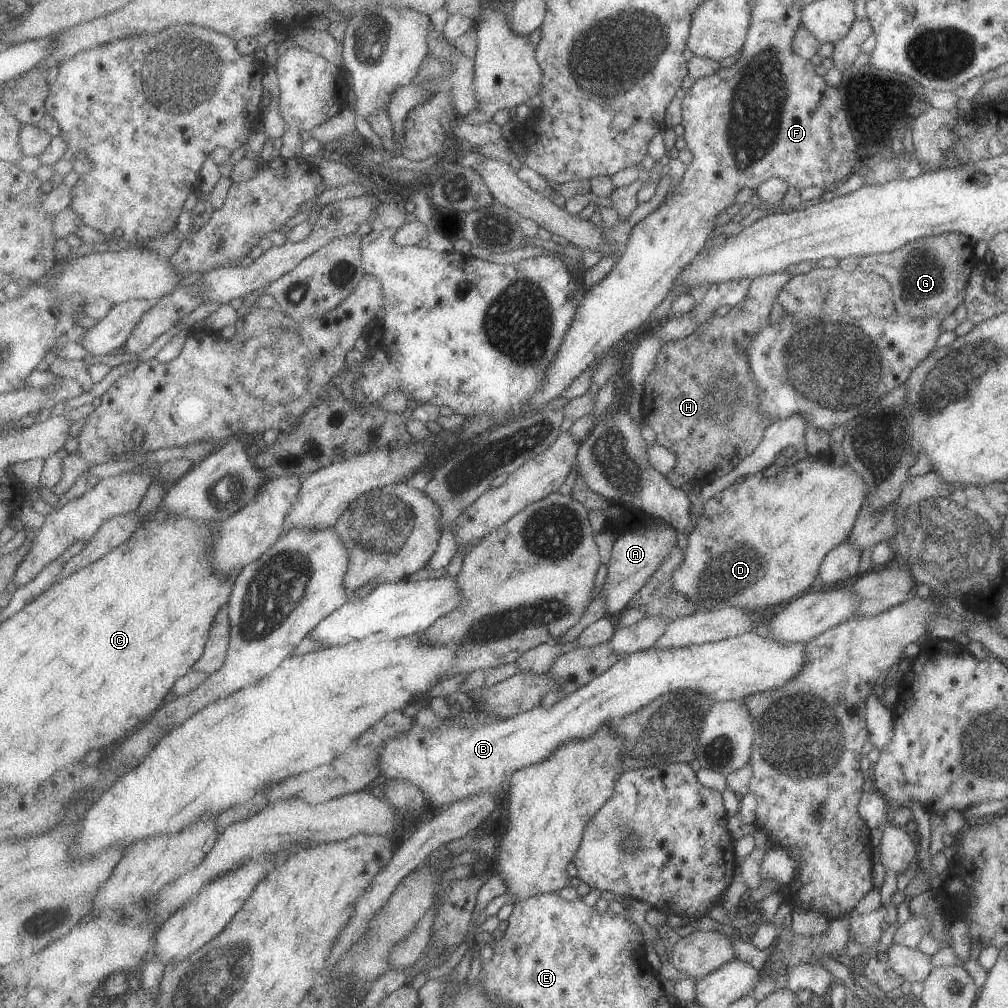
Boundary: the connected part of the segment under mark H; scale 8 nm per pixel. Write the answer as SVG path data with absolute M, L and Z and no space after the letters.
M787 271L756 277L750 283L745 297L738 304L731 307L729 313L725 314L724 317L718 317L714 314L707 318L703 324L697 325L694 332L689 334L685 339L677 340L673 343L665 343L660 347L655 367L651 372L651 390L649 390L649 384L647 384L647 382L643 384L643 396L641 396L641 400L643 400L642 422L646 422L651 431L655 434L655 444L660 445L662 448L669 450L672 454L675 454L675 467L672 469L672 472L669 472L669 475L665 476L666 480L674 488L679 489L685 482L698 487L703 483L709 483L717 478L720 478L721 476L724 476L727 472L729 472L729 470L732 470L741 460L743 460L743 458L746 458L749 454L751 454L751 452L753 452L753 450L759 445L767 426L770 426L771 421L769 421L763 414L757 413L757 392L754 388L752 379L748 376L749 364L746 360L746 353L744 351L746 345L752 340L752 335L758 329L769 323L772 303L776 300L781 288L791 278L792 275Z

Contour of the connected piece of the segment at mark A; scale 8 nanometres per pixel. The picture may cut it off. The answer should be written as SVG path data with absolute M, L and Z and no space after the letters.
M657 522L638 531L623 530L611 548L611 557L606 564L606 578L603 592L604 614L620 613L630 599L649 581L657 566L669 555L676 545L675 530L665 522Z

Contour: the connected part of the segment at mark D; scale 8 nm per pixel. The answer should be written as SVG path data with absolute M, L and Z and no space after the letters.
M812 455L798 460L791 466L783 467L774 462L767 466L767 469L747 476L743 482L734 482L728 488L713 494L707 502L702 504L703 510L701 510L700 516L696 518L694 530L687 534L687 546L682 552L681 563L672 573L672 590L695 604L697 610L723 609L725 607L745 609L751 612L777 610L789 601L799 597L805 589L811 589L815 585L817 568L821 565L824 555L833 547L842 544L850 536L859 508L865 504L866 497L866 485L847 464L837 467L831 460L825 462L825 460L819 460Z

